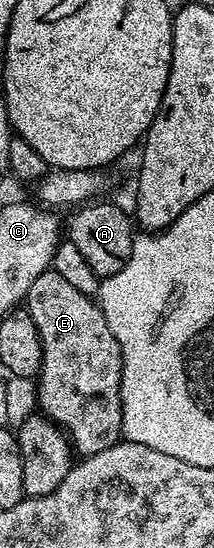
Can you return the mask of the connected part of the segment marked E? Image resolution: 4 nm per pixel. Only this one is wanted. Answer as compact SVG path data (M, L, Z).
M48 271L29 287L25 308L33 323L37 323L37 335L41 335L43 362L37 384L42 416L66 433L72 450L80 458L113 447L121 440L123 432L123 360L121 347L117 339L113 339L113 331L109 331L98 300L81 295L64 277Z

